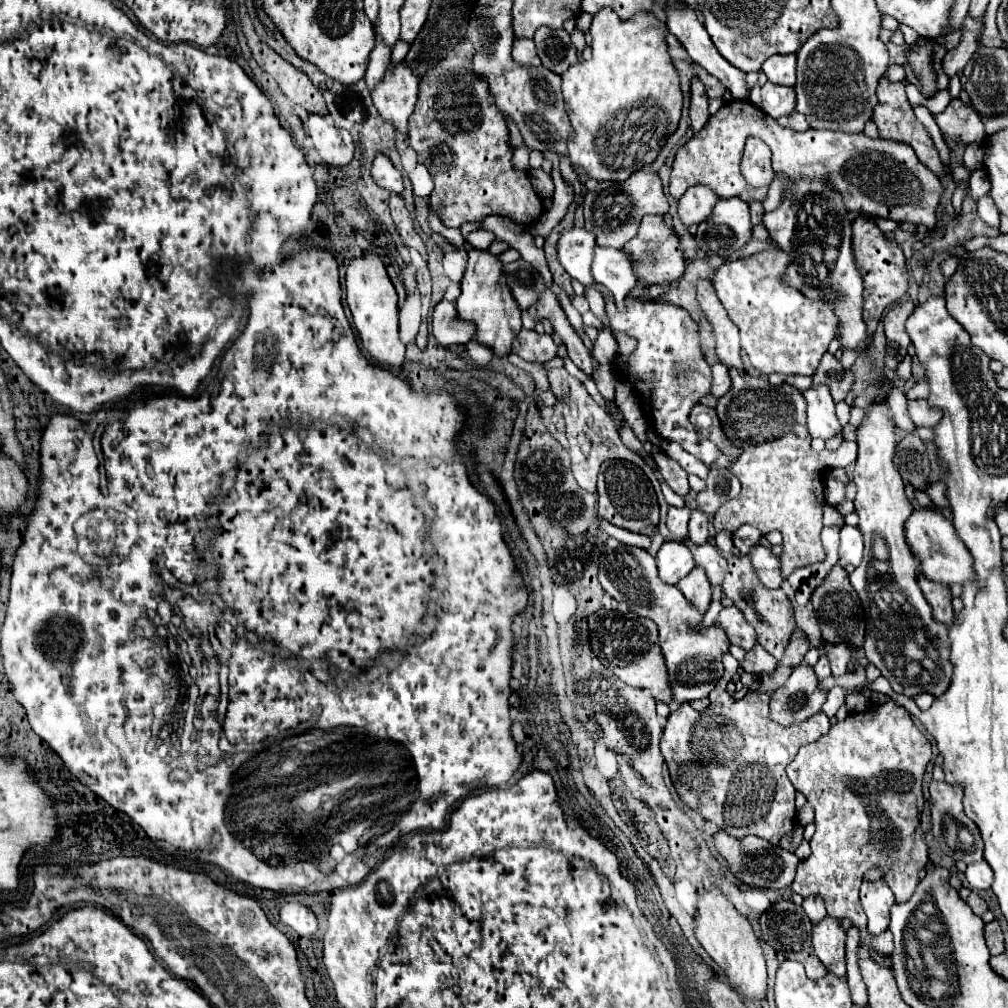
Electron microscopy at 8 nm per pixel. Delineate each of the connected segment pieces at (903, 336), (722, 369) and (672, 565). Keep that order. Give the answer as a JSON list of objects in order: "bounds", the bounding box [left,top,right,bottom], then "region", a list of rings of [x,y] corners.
[{"bounds":[884,302,914,348],"region":[[[904,302],[904,304],[898,304],[894,308],[890,308],[884,316],[884,332],[886,332],[886,338],[888,342],[892,344],[898,344],[900,348],[908,348],[910,346],[910,338],[904,330],[904,322],[906,318],[912,314],[914,310],[914,302]]]},{"bounds":[712,364,730,396],"region":[[[714,364],[712,366],[712,394],[714,396],[722,396],[730,390],[730,374],[728,374],[728,368],[724,364]]]},{"bounds":[656,540,696,584],"region":[[[678,540],[664,542],[656,554],[656,562],[660,578],[666,584],[678,584],[678,580],[684,578],[696,566],[690,548]]]}]

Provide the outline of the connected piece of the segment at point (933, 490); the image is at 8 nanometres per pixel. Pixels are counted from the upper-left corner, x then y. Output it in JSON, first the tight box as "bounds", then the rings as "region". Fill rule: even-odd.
{"bounds":[926,482,948,508],"region":[[[934,482],[932,486],[928,486],[926,492],[938,508],[948,508],[946,506],[946,486],[942,486],[942,482]]]}

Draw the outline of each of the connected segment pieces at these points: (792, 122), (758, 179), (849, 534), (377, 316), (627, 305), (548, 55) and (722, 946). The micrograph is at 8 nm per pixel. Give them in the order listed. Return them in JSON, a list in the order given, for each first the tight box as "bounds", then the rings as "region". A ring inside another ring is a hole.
[{"bounds":[782,112,810,132],"region":[[[792,112],[790,116],[786,116],[786,118],[782,120],[782,124],[788,126],[788,128],[794,128],[794,130],[798,130],[798,132],[804,132],[804,130],[810,128],[808,122],[804,120],[804,116],[802,116],[800,112]]]},{"bounds":[742,140,774,186],"region":[[[746,140],[746,150],[742,156],[742,174],[750,186],[768,186],[774,180],[770,148],[762,140]]]},{"bounds":[840,526,862,566],"region":[[[842,526],[840,530],[840,560],[858,566],[862,562],[862,532],[856,526]]]},{"bounds":[346,252,404,366],"region":[[[366,252],[350,262],[346,268],[346,302],[366,352],[382,366],[400,366],[404,360],[404,344],[398,336],[398,294],[378,254]]]},{"bounds":[594,284,720,466],"region":[[[594,284],[594,288],[604,296],[610,328],[614,332],[620,332],[620,324],[624,324],[624,332],[636,338],[638,342],[636,350],[626,358],[626,376],[638,388],[634,392],[640,398],[650,428],[662,440],[678,442],[686,452],[694,454],[706,466],[712,466],[720,456],[720,450],[706,438],[702,438],[688,420],[690,410],[700,402],[700,398],[710,394],[710,364],[702,354],[698,324],[692,320],[690,314],[686,314],[684,308],[676,304],[644,300],[634,296],[624,298],[624,312],[620,312],[612,294],[604,286]],[[676,380],[684,380],[686,388],[676,390]]]},{"bounds":[534,26,578,74],"region":[[[544,26],[542,30],[538,30],[538,34],[534,34],[534,42],[536,42],[538,56],[542,60],[542,66],[556,74],[562,74],[570,64],[578,60],[576,46],[572,44],[570,34],[564,28],[546,30]]]},{"bounds":[694,886,766,1002],"region":[[[714,886],[698,896],[694,932],[704,950],[712,956],[712,960],[728,974],[728,982],[742,992],[744,1000],[760,1002],[766,994],[766,964],[760,940],[756,938],[748,918],[742,916],[734,908],[734,904]]]}]

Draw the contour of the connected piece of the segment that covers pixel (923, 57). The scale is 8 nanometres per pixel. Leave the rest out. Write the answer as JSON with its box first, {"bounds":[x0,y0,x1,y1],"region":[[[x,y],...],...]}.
{"bounds":[908,38,936,96],"region":[[[920,38],[912,48],[910,48],[910,56],[908,56],[916,76],[922,82],[922,92],[924,96],[934,96],[936,94],[936,74],[932,70],[932,40]]]}

